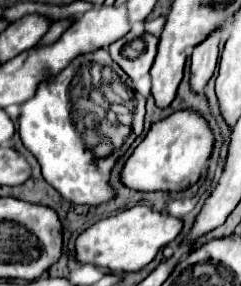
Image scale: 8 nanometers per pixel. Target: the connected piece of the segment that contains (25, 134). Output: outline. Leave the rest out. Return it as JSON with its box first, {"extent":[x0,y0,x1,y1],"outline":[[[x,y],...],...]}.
{"extent":[19,54,123,204],"outline":[[[85,54],[77,60],[73,60],[67,68],[63,68],[59,74],[53,74],[53,78],[41,82],[37,86],[37,92],[33,98],[29,98],[19,108],[19,136],[21,142],[31,154],[37,158],[43,178],[65,198],[75,204],[99,204],[107,202],[115,196],[115,192],[109,188],[109,172],[117,158],[121,156],[123,148],[117,148],[107,158],[95,158],[91,150],[85,146],[83,138],[79,136],[73,120],[71,120],[71,102],[69,102],[69,86],[73,76],[79,70],[79,64],[87,58]]]}

